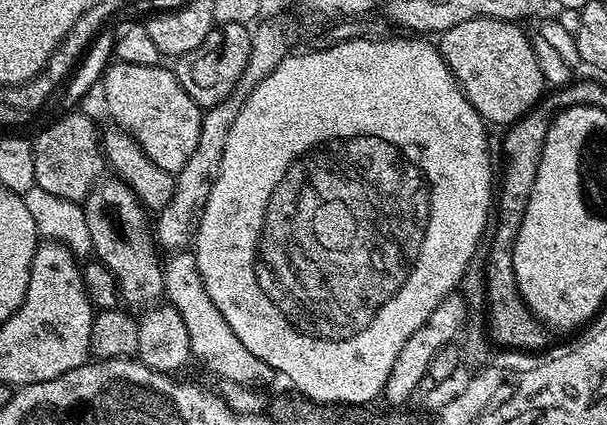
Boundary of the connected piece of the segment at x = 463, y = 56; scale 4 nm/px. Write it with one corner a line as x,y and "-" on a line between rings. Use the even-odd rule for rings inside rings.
476,17
455,23
455,27
439,37
441,58
475,111
490,126
515,124
524,113
530,113
537,106
547,89
530,38
525,38
521,27
503,19

